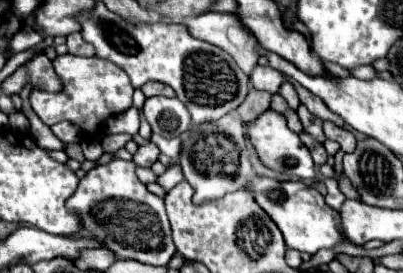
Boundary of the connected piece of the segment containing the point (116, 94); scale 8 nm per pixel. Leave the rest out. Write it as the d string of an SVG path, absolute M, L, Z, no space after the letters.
M58 55L52 61L56 75L62 81L62 89L58 93L46 93L46 91L32 91L30 93L30 105L34 113L46 123L54 125L60 121L70 121L76 127L80 127L82 135L100 135L104 129L104 121L112 115L124 113L132 105L132 85L128 81L128 75L112 65L110 61L98 59L98 57L76 57L76 55Z

